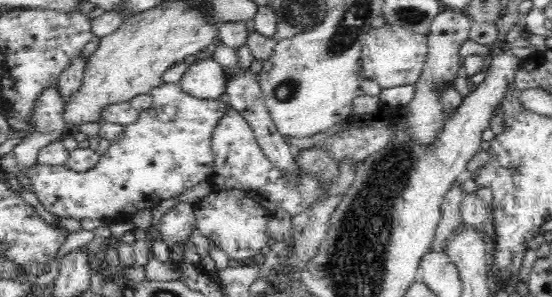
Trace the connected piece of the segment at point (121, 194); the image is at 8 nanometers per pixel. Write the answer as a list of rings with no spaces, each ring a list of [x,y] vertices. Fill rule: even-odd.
[[[163,82],[159,87],[154,87],[150,91],[152,97],[152,104],[148,110],[141,111],[137,121],[133,125],[124,127],[124,130],[117,135],[113,141],[111,141],[107,151],[101,155],[100,161],[97,166],[85,173],[75,173],[70,169],[67,169],[65,165],[59,166],[45,166],[38,164],[35,169],[31,169],[31,173],[27,177],[31,180],[31,187],[33,187],[33,193],[37,195],[38,200],[44,205],[45,209],[51,214],[59,217],[73,217],[81,221],[81,219],[99,219],[110,223],[116,223],[117,221],[124,221],[125,219],[131,219],[137,214],[140,209],[152,209],[155,205],[158,205],[164,199],[169,199],[177,195],[183,195],[189,187],[195,187],[199,183],[209,179],[210,167],[213,166],[213,151],[210,150],[210,135],[213,128],[216,126],[217,120],[221,117],[221,114],[226,110],[227,104],[225,98],[222,99],[195,99],[190,95],[187,95],[180,84],[165,83]]]

